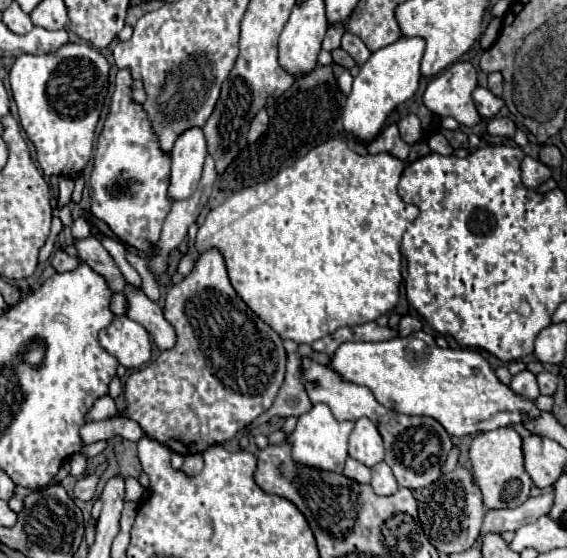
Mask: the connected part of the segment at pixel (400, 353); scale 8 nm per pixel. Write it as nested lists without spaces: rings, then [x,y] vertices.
[[[422,330],[386,342],[344,342],[330,356],[328,368],[344,382],[370,388],[382,406],[400,414],[430,416],[452,436],[496,430],[540,416],[534,402],[498,382],[484,356],[474,350],[438,348],[432,336]]]

